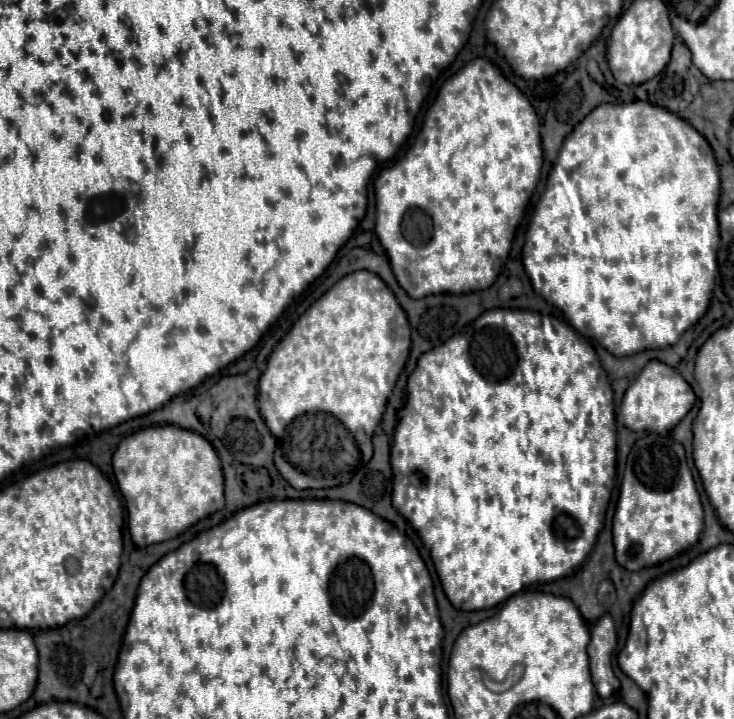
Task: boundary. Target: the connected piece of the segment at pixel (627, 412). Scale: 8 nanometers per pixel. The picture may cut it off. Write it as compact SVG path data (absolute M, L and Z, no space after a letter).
M654 359L642 369L636 381L626 389L622 405L618 409L618 419L622 425L626 425L632 431L668 433L686 417L686 413L694 407L694 403L696 403L696 395L692 387L684 381L684 377L676 369Z

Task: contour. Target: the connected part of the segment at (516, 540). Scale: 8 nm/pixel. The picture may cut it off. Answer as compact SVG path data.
M494 309L480 315L466 333L452 337L444 345L424 353L408 379L408 403L400 413L400 423L392 443L394 469L394 509L418 531L424 547L430 551L436 573L450 603L460 611L492 609L528 585L558 581L582 567L591 553L610 501L616 477L616 419L614 395L606 371L602 369L594 347L584 341L572 325L552 315L521 309Z

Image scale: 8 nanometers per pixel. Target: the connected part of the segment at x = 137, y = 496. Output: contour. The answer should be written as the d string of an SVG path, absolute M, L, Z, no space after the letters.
M176 425L146 427L122 439L112 459L114 459L114 475L128 509L128 529L132 541L138 547L148 547L154 543L174 539L176 535L184 533L184 529L196 525L200 519L224 507L224 477L220 459L212 449L212 445L194 431L186 431Z

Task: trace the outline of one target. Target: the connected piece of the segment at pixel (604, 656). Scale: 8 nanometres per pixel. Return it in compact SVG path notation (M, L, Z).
M604 615L592 627L592 639L588 645L590 655L590 673L594 687L602 699L610 697L618 687L620 681L612 671L612 651L616 647L616 629L612 617Z

